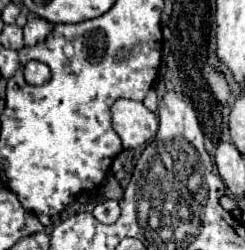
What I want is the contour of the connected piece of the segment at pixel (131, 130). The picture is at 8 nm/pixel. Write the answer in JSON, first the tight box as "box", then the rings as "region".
{"box":[111,99,159,149],"region":[[[117,99],[111,107],[113,129],[123,141],[125,149],[135,149],[149,143],[159,127],[159,119],[143,103],[131,99]]]}

